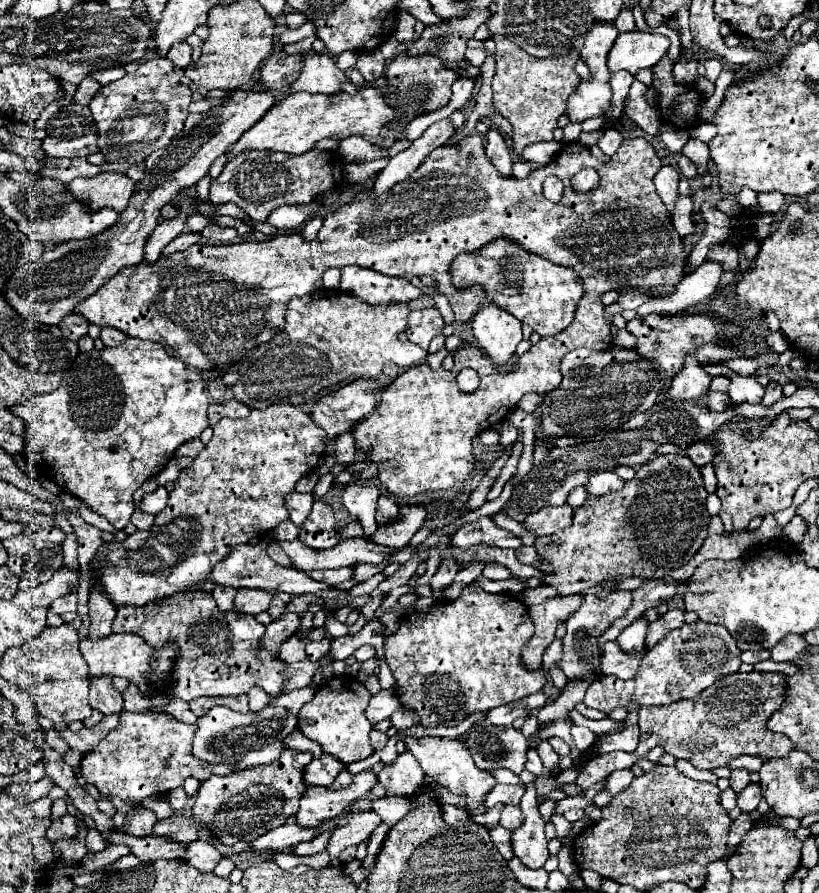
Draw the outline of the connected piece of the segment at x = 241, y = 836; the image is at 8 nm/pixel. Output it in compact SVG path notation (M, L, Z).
M282 750L280 758L272 764L244 770L230 776L214 776L200 784L194 800L194 820L206 826L222 844L234 846L236 842L252 842L272 828L282 826L286 818L298 812L298 800L306 792L304 768L312 762L310 752Z

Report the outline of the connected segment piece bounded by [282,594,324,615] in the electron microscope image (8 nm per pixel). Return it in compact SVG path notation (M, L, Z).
M300 594L300 596L296 596L296 598L294 598L294 600L285 607L282 615L286 613L302 614L306 612L308 604L312 604L312 602L316 602L316 604L324 606L324 602L322 602L322 598L320 598L320 596L314 596L314 594Z

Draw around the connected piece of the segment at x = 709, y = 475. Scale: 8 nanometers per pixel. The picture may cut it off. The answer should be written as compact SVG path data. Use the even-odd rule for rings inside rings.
M708 464L708 466L704 466L700 472L702 472L702 476L704 476L704 486L706 486L706 490L708 490L708 492L714 492L714 490L716 490L716 474L714 474L714 466Z

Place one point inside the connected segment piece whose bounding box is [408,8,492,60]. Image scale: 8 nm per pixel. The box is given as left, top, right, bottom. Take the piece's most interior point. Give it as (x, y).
(448, 40)

